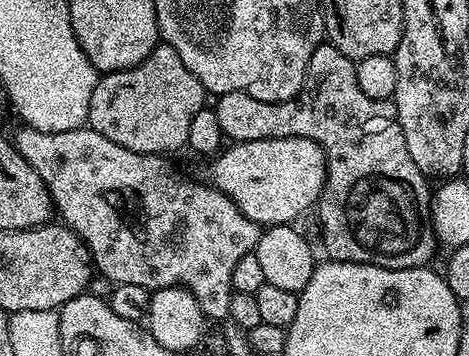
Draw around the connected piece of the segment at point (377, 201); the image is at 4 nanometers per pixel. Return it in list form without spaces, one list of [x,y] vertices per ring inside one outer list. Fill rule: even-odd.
[[[324,42],[313,50],[313,58],[309,58],[307,67],[307,78],[303,81],[303,88],[291,100],[283,100],[280,104],[270,104],[264,100],[253,98],[247,92],[224,92],[214,101],[213,107],[217,114],[217,126],[221,126],[224,137],[231,142],[242,142],[245,140],[273,140],[277,136],[300,136],[306,140],[317,142],[323,147],[323,153],[327,159],[327,180],[323,184],[323,193],[319,196],[317,213],[319,212],[319,224],[323,227],[323,248],[332,260],[344,260],[354,264],[376,264],[382,268],[422,268],[432,263],[435,256],[437,241],[435,230],[431,227],[431,197],[432,189],[427,189],[428,177],[409,158],[409,146],[405,146],[405,134],[401,130],[399,115],[391,100],[374,100],[368,98],[361,86],[357,86],[356,61],[350,60],[345,54],[341,54],[330,42]]]

